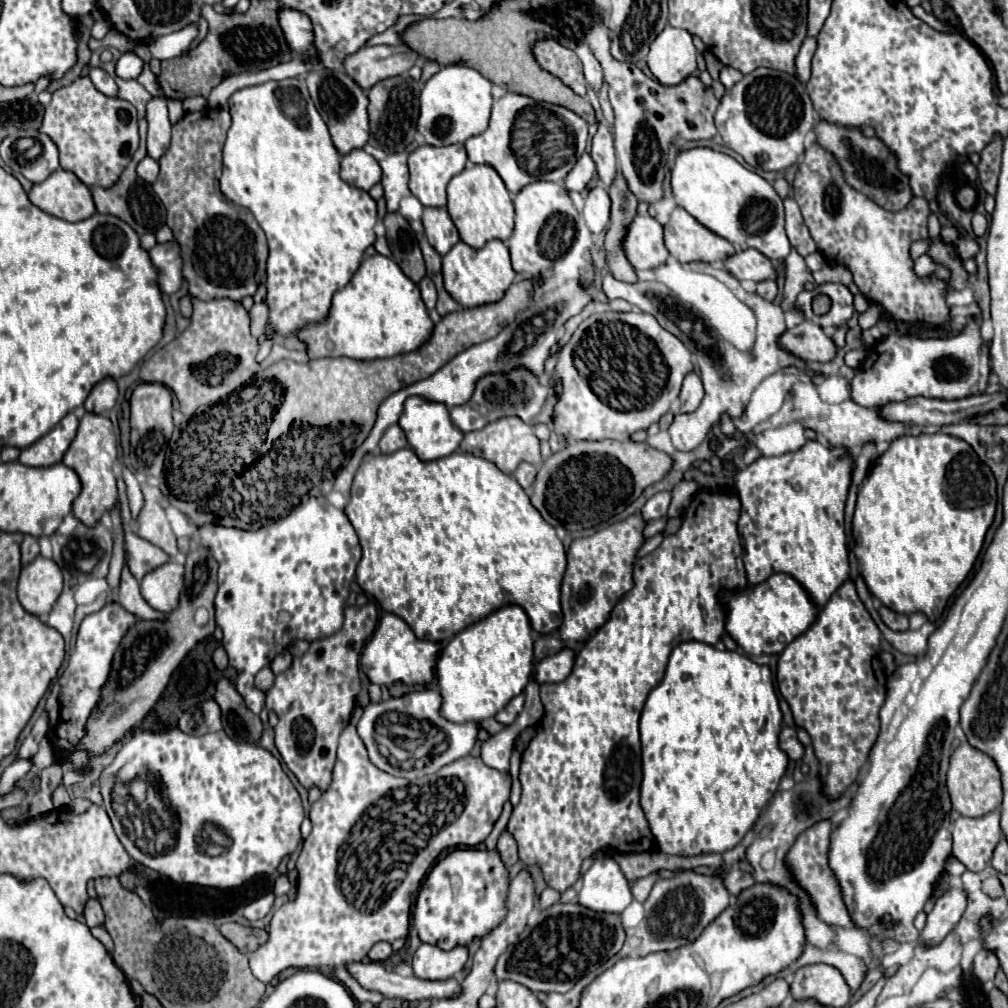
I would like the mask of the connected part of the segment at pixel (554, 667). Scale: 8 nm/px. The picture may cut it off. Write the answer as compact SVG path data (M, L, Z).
M570 648L554 656L546 656L534 664L534 680L538 684L562 682L570 674L572 664L574 664L574 652Z

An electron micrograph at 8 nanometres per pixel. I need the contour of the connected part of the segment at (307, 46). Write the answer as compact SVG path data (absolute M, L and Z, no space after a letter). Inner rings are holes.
M282 8L280 10L280 26L284 30L284 36L294 52L304 54L306 58L318 58L314 50L314 36L312 36L312 24L310 18L302 12Z

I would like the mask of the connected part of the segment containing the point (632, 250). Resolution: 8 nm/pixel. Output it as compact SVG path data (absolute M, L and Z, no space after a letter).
M652 216L632 218L622 240L624 254L636 270L650 270L666 262L668 250L662 242L662 226Z

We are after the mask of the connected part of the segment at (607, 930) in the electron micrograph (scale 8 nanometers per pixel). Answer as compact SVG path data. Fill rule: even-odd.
M554 904L546 910L534 908L516 944L498 958L494 976L498 982L512 980L532 992L568 992L584 974L598 970L624 944L624 928L618 914L592 912L580 904Z

